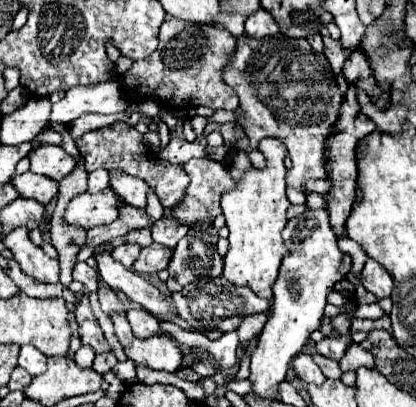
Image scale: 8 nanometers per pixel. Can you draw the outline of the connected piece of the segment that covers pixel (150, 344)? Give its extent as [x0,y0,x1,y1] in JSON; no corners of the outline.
[112,315,182,373]

